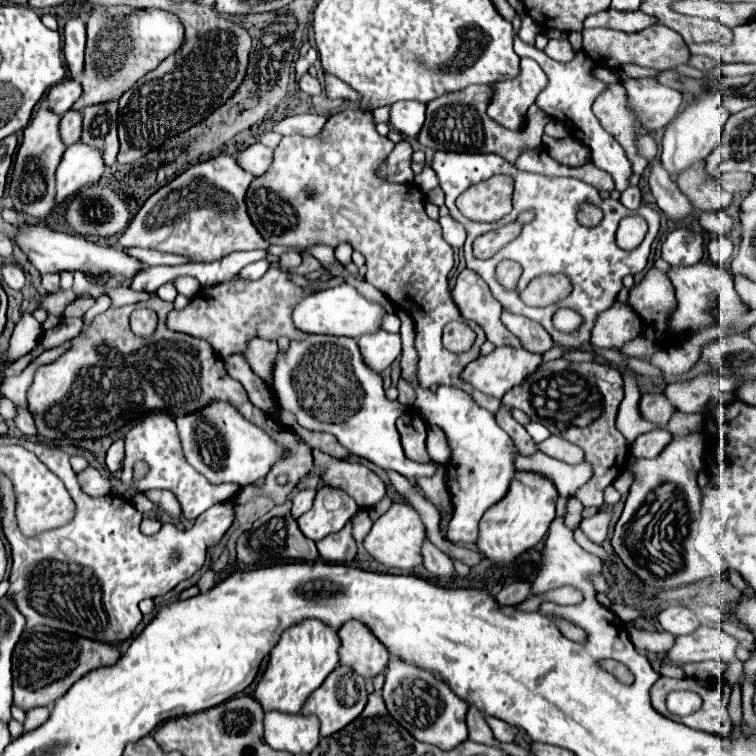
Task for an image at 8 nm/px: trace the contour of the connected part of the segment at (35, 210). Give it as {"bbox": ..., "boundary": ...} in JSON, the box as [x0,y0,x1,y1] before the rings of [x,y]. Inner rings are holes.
{"bbox":[9,106,65,218],"boundary":[[[41,106],[23,130],[23,140],[15,156],[15,168],[9,184],[9,198],[13,208],[21,214],[45,218],[51,212],[55,198],[55,168],[59,166],[59,160],[65,152],[65,144],[59,136],[59,120],[61,118],[55,112],[51,112],[47,106]]]}

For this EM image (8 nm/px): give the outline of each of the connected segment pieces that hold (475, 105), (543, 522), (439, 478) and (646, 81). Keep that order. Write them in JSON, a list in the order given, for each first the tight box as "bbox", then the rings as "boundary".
[{"bbox":[419,86,551,162],"boundary":[[[467,86],[459,92],[443,94],[427,104],[427,120],[419,134],[419,142],[431,150],[453,150],[453,152],[493,152],[503,156],[507,162],[515,162],[523,150],[539,148],[545,124],[551,120],[541,108],[531,105],[526,114],[525,128],[518,131],[507,130],[495,124],[487,116],[487,104],[491,102],[491,86]]]},{"bbox":[477,472,559,562],"boundary":[[[515,472],[507,494],[493,504],[481,518],[481,532],[477,540],[479,552],[491,562],[511,562],[525,550],[537,546],[545,532],[549,530],[551,520],[555,518],[555,502],[559,492],[555,492],[555,484],[547,480],[547,476],[539,476],[537,472]]]},{"bbox":[417,472,451,512],"boundary":[[[437,472],[433,478],[417,478],[419,488],[423,490],[425,498],[431,500],[439,510],[451,512],[451,500],[447,494],[447,474]]]},{"bbox":[621,78,681,132],"boundary":[[[625,78],[621,80],[625,92],[627,92],[627,104],[631,104],[631,108],[635,108],[635,116],[639,116],[639,120],[643,120],[643,128],[653,132],[659,128],[665,128],[679,112],[681,106],[681,94],[675,92],[673,88],[667,88],[665,84],[659,84],[655,78]]]}]

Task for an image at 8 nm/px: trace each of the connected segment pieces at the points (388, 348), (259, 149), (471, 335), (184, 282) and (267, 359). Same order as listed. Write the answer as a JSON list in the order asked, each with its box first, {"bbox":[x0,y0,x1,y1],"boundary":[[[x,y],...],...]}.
[{"bbox":[357,330,401,372],"boundary":[[[379,330],[375,334],[367,334],[361,336],[357,340],[363,362],[375,370],[375,372],[383,372],[391,366],[391,362],[401,354],[401,338],[399,334],[391,334],[385,330]]]},{"bbox":[237,142,273,176],"boundary":[[[261,142],[245,148],[245,150],[237,156],[239,166],[243,166],[243,170],[251,172],[253,176],[265,174],[267,168],[271,166],[271,160],[273,160],[273,148],[267,148],[267,146],[263,146]]]},{"bbox":[443,322,475,352],"boundary":[[[449,322],[443,328],[443,346],[449,352],[467,352],[475,342],[475,332],[465,322]]]},{"bbox":[175,276,201,298],"boundary":[[[179,276],[175,280],[175,286],[177,286],[177,292],[187,296],[187,298],[193,298],[199,292],[199,288],[201,288],[197,278],[193,278],[193,276]]]},{"bbox":[243,340,277,386],"boundary":[[[251,340],[247,352],[243,354],[253,368],[253,372],[271,386],[271,368],[275,366],[275,356],[277,356],[277,342],[273,340]]]}]

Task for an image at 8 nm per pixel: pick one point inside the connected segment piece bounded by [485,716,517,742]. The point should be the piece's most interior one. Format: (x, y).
(502, 731)

